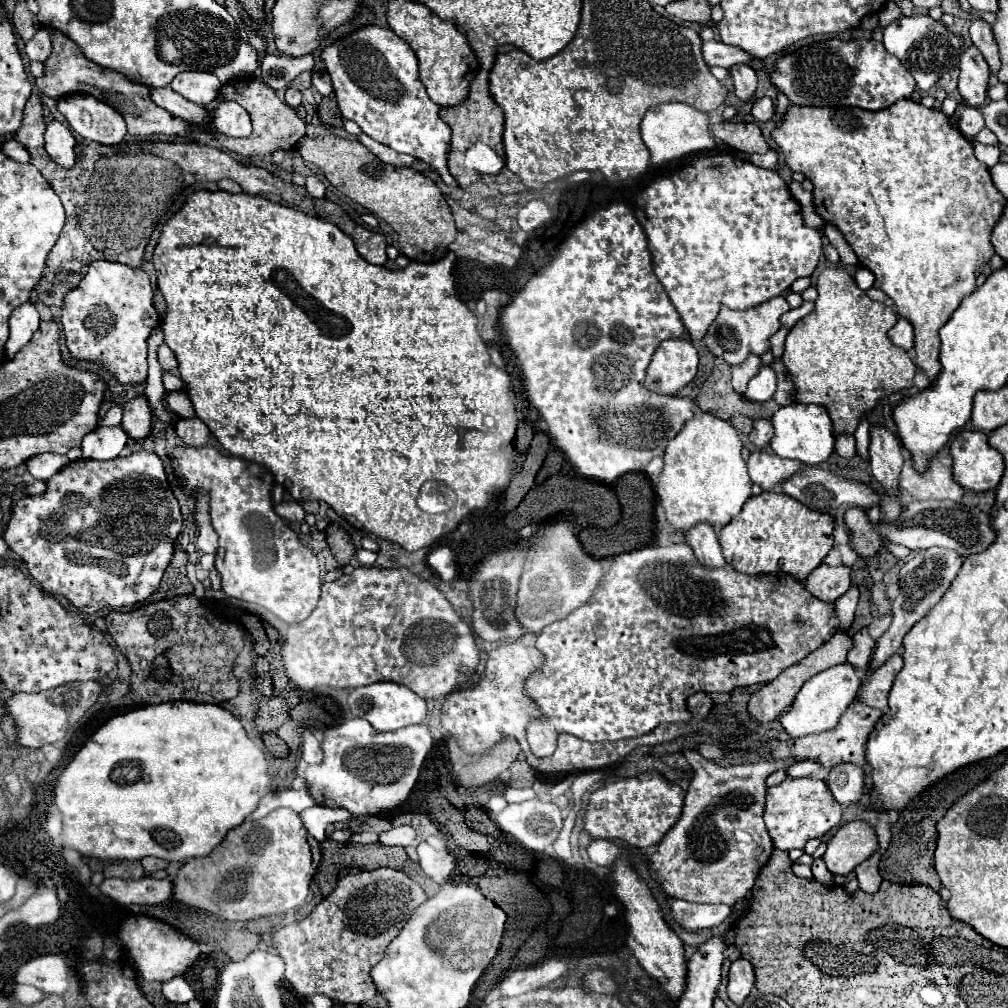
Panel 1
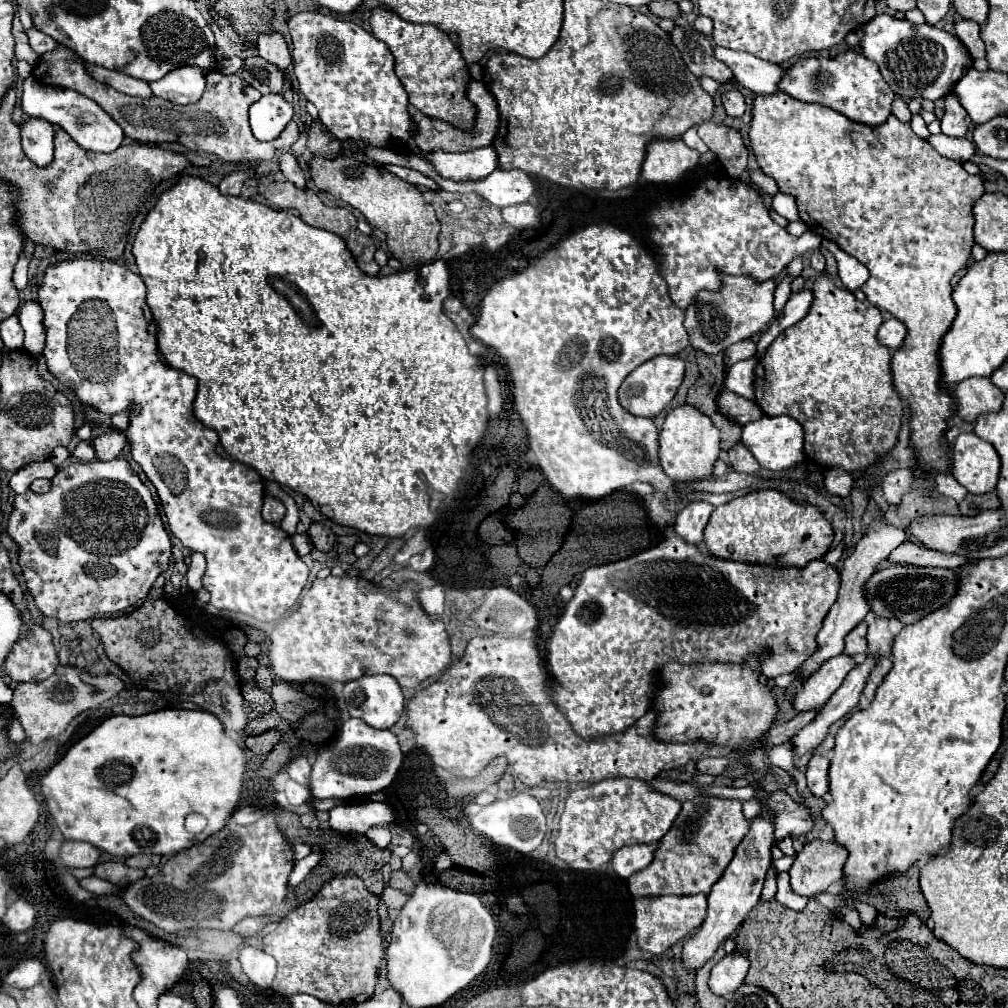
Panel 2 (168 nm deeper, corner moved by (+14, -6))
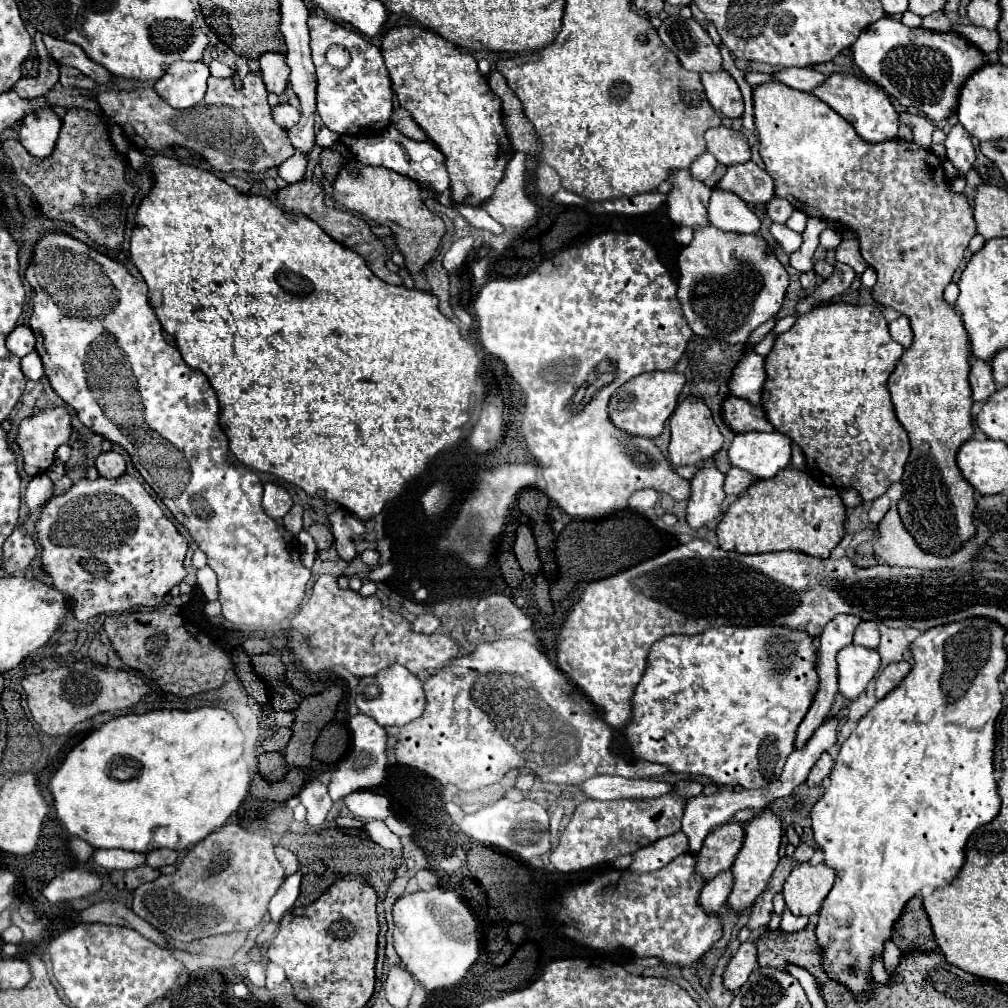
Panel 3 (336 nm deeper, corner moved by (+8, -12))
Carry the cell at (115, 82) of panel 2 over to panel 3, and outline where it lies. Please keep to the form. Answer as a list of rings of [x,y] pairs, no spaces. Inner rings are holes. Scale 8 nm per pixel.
[[[48,34],[44,36],[44,44],[46,44],[46,50],[48,50],[50,58],[54,58],[56,64],[78,68],[84,76],[92,78],[98,84],[106,84],[106,82],[112,80],[110,72],[104,70],[102,66],[98,66],[96,62],[92,62],[80,46],[64,42],[64,40],[56,40],[56,38],[48,36]]]

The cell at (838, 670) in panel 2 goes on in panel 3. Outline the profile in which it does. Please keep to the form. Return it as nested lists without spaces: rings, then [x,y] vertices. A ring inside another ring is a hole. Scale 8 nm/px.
[[[854,642],[838,652],[836,662],[838,662],[838,692],[850,700],[860,696],[866,690],[868,682],[880,670],[878,650]]]

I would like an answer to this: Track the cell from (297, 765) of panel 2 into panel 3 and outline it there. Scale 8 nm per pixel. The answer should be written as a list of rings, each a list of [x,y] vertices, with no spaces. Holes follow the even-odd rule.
[[[312,780],[308,782],[302,792],[298,794],[298,800],[306,806],[308,810],[308,816],[306,816],[306,822],[310,826],[320,826],[326,816],[328,816],[328,810],[332,808],[332,800],[328,796],[328,788],[318,782],[318,780]]]

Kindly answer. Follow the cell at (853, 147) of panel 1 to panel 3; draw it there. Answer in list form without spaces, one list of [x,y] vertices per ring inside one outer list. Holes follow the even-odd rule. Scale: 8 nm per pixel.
[[[778,80],[766,82],[766,84],[758,84],[752,90],[752,98],[754,98],[754,126],[758,130],[758,140],[760,140],[760,156],[762,162],[766,166],[766,172],[772,176],[774,180],[774,194],[780,198],[786,198],[796,210],[804,210],[808,216],[818,216],[818,218],[826,218],[826,220],[836,220],[840,224],[844,224],[842,228],[850,228],[856,230],[860,234],[860,252],[864,256],[864,260],[878,272],[878,282],[872,288],[872,296],[876,302],[890,306],[898,312],[902,312],[904,316],[910,318],[912,330],[914,330],[914,342],[908,350],[904,350],[900,362],[896,364],[896,370],[892,372],[890,380],[888,380],[888,388],[892,394],[892,404],[894,404],[894,412],[900,420],[900,424],[904,426],[904,430],[910,436],[910,444],[912,444],[912,452],[910,458],[906,462],[904,468],[904,476],[902,476],[902,486],[904,486],[904,494],[898,500],[898,514],[902,518],[904,528],[910,532],[910,536],[916,540],[916,544],[934,556],[950,556],[954,552],[958,552],[962,548],[964,542],[968,542],[970,538],[976,536],[976,526],[972,522],[972,514],[976,508],[976,498],[974,498],[974,490],[972,486],[964,480],[964,476],[960,476],[960,468],[956,464],[956,452],[958,448],[970,440],[970,436],[974,434],[974,426],[972,426],[972,392],[970,392],[970,384],[968,384],[968,374],[970,374],[970,350],[968,350],[968,332],[960,320],[960,316],[956,314],[954,306],[950,306],[942,292],[944,288],[950,284],[954,272],[958,270],[962,258],[964,258],[964,250],[968,248],[970,238],[976,234],[976,226],[974,226],[974,218],[972,218],[972,208],[968,204],[968,200],[962,194],[950,192],[948,184],[944,180],[944,170],[940,164],[940,158],[924,148],[918,148],[914,142],[904,142],[904,140],[892,140],[892,142],[884,142],[884,144],[866,144],[864,140],[860,140],[860,136],[856,134],[856,130],[838,114],[834,112],[828,104],[824,104],[822,100],[818,100],[814,94],[790,88]]]

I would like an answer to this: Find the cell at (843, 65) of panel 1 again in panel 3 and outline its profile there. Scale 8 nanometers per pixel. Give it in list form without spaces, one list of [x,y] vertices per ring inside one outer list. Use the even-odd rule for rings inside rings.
[[[832,74],[828,78],[826,88],[816,88],[816,94],[822,102],[826,102],[830,108],[834,108],[846,122],[854,126],[858,136],[870,144],[886,142],[898,138],[898,120],[896,120],[896,110],[886,94],[876,88],[876,84],[870,84],[866,80],[854,78],[854,76],[842,76],[842,74]]]

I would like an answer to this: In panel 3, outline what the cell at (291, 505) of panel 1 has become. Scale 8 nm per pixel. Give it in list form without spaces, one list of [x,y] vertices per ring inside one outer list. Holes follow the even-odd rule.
[[[266,484],[264,486],[264,500],[262,500],[264,512],[272,518],[282,518],[292,508],[292,496],[286,488],[278,484]]]

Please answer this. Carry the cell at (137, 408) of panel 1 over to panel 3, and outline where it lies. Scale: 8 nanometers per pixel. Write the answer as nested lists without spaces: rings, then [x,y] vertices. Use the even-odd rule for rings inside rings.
[[[104,452],[102,456],[96,458],[96,470],[102,478],[114,480],[114,478],[120,478],[126,472],[126,462],[116,452]]]

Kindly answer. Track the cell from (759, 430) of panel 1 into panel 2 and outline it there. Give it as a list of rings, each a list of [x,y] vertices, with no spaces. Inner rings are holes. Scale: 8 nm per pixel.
[[[734,444],[730,450],[728,450],[728,464],[736,470],[736,472],[758,472],[760,466],[758,466],[758,460],[752,456],[752,452],[742,444]]]

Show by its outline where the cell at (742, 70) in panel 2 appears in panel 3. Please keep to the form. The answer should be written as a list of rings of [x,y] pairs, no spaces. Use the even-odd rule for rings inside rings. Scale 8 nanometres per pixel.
[[[784,68],[776,72],[776,80],[796,88],[796,90],[804,90],[804,92],[812,92],[814,88],[822,86],[826,82],[826,74],[816,72],[812,68]]]

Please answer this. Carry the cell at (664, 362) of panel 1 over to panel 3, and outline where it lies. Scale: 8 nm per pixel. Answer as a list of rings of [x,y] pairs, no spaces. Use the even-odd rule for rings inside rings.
[[[648,372],[628,380],[610,396],[610,402],[608,402],[610,422],[616,428],[624,430],[626,434],[658,438],[664,430],[666,420],[670,418],[670,414],[678,404],[678,394],[684,382],[686,382],[684,374],[676,374],[676,372]]]

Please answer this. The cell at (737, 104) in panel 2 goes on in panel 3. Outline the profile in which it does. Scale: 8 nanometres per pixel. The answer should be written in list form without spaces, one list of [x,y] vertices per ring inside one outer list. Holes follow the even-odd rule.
[[[702,72],[700,80],[704,84],[706,96],[712,108],[728,118],[740,118],[744,112],[744,100],[736,80],[728,72]]]

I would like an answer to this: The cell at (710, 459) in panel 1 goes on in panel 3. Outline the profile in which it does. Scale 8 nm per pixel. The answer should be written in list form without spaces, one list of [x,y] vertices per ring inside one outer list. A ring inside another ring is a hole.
[[[688,396],[684,402],[678,404],[674,414],[670,416],[670,432],[672,432],[672,438],[670,438],[668,452],[670,452],[670,460],[674,466],[702,464],[704,460],[712,458],[724,444],[724,438],[712,420],[710,408],[696,396]]]

